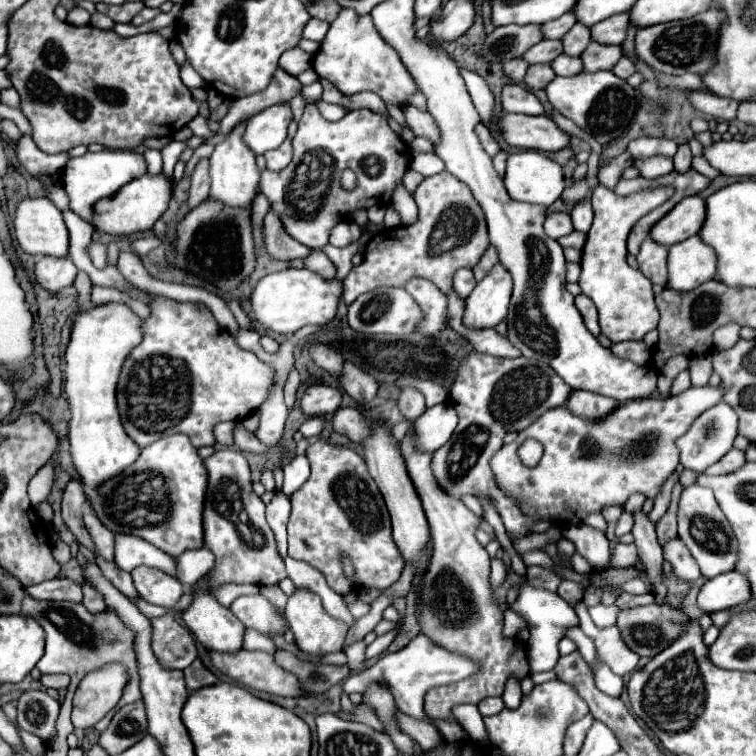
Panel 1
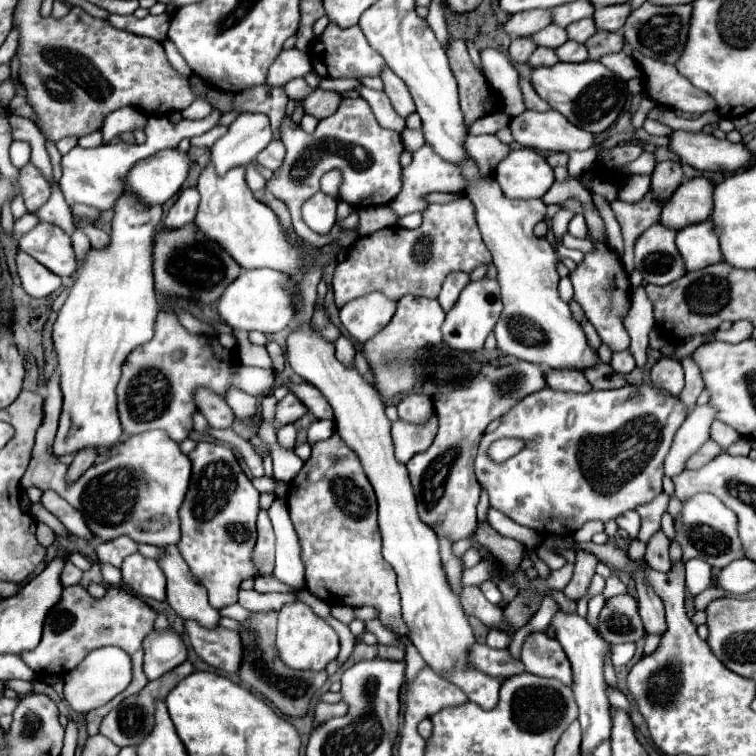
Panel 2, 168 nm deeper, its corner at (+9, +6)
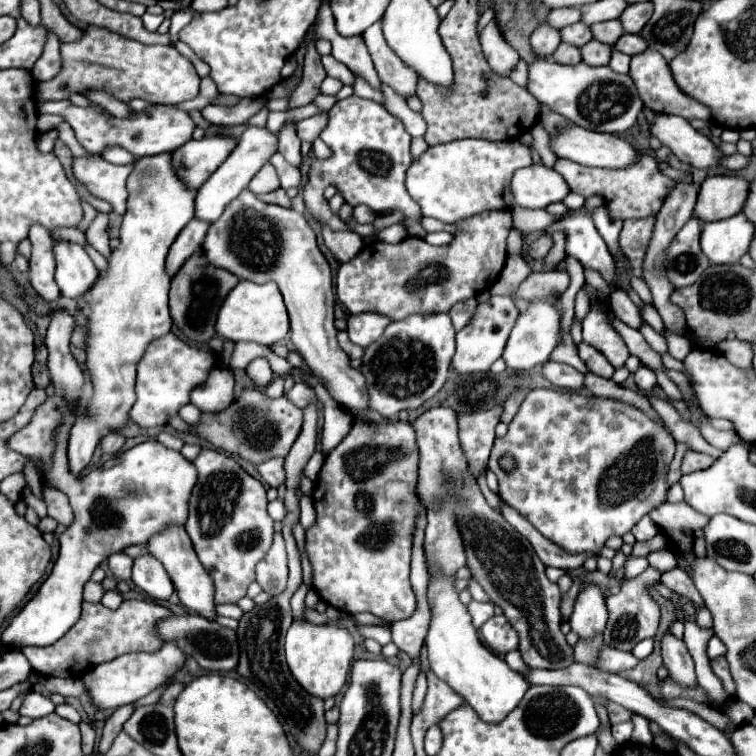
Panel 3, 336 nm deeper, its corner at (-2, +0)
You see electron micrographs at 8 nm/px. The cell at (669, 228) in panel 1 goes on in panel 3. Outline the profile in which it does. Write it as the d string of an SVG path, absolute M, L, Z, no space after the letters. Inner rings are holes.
M707 176L695 204L695 218L711 222L739 214L749 194L749 182L741 176Z

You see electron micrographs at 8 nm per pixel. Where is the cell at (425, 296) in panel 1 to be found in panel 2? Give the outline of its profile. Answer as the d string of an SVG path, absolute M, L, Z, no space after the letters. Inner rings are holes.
M406 294L398 300L398 310L390 320L390 324L364 344L364 356L368 358L368 364L372 368L372 384L384 398L392 398L398 392L412 390L416 382L414 366L412 366L414 354L422 346L432 346L442 342L440 328L444 316L446 314L436 298L426 298L426 296L416 298L412 294Z

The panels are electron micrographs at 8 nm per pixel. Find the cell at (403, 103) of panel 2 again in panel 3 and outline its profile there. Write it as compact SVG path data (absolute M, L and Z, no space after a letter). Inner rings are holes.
M381 20L367 28L363 38L381 82L395 88L405 98L413 96L417 86L417 74L409 66L405 66L405 62L387 46L381 30Z

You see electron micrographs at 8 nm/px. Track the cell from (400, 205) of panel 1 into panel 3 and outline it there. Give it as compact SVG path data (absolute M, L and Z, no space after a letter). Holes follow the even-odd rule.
M431 232L431 234L425 236L425 240L433 246L447 246L447 244L451 244L453 236L447 234L447 232Z

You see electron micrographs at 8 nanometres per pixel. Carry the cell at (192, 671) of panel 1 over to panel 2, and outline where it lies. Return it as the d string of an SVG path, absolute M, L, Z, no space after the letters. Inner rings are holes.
M186 660L186 662L182 662L180 666L176 666L174 670L166 672L164 676L160 676L158 680L148 682L138 694L128 696L126 700L120 702L118 708L114 708L114 710L108 712L108 716L106 716L106 718L102 720L102 724L100 724L100 734L106 736L108 740L112 740L112 742L114 742L116 746L120 746L120 748L122 748L122 746L138 746L140 740L144 740L144 736L148 736L148 732L150 732L150 728L152 728L152 724L154 724L154 702L156 702L156 698L166 698L166 694L168 694L172 688L176 688L176 684L178 684L180 680L184 680L186 676L190 676L192 672L196 672L196 668L194 668L194 664L192 664L190 660Z

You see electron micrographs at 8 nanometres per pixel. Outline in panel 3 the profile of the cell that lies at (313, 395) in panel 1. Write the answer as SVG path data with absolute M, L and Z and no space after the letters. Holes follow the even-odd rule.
M243 388L239 398L233 400L227 410L221 412L203 412L199 426L193 426L193 432L199 438L205 438L215 448L241 456L255 466L271 460L271 458L285 458L299 436L303 424L303 410L299 410L293 402L289 402L285 396L281 398L269 398L261 388Z

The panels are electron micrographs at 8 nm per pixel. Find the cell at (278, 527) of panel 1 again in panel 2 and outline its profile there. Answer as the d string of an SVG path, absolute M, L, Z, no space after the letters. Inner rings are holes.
M266 510L258 514L258 542L254 548L254 562L260 576L268 576L274 570L274 528Z

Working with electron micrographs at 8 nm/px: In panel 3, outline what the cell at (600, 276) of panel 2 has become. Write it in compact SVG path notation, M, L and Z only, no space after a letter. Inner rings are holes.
M591 306L587 318L583 320L583 340L599 350L613 368L621 368L629 358L623 338L619 338L619 334L611 328L611 322L607 322L607 318L603 318L595 306Z

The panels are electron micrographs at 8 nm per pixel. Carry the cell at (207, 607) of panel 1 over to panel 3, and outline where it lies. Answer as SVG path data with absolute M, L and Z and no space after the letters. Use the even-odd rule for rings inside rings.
M169 526L161 532L157 532L149 542L147 542L149 552L169 570L169 576L173 580L173 586L179 594L179 600L183 606L189 610L195 610L197 614L215 620L215 600L211 598L213 586L211 586L211 576L203 570L199 564L199 558L191 546L191 538L187 538L187 532L183 526Z

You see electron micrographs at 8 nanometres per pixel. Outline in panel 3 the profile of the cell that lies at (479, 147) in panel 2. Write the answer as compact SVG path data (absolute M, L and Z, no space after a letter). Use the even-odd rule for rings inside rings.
M453 140L431 146L419 160L411 164L407 170L407 190L421 206L423 216L455 224L481 212L509 210L513 204L513 194L509 188L511 176L515 170L531 164L531 148L523 146L519 140Z

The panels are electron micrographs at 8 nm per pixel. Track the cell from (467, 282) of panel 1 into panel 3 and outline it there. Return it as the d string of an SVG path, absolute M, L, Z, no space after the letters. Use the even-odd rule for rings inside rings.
M469 298L467 302L459 302L459 306L451 308L449 316L453 320L455 330L461 330L461 328L467 326L467 322L471 320L471 314L475 312L475 308L477 308L477 300L475 298Z

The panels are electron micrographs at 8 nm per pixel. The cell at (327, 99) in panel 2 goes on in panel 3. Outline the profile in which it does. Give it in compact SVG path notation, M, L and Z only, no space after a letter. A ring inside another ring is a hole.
M317 114L317 116L305 118L305 120L297 122L297 136L299 136L299 140L311 144L321 134L323 126L327 126L327 114Z

